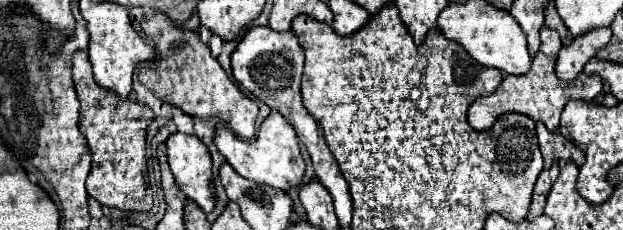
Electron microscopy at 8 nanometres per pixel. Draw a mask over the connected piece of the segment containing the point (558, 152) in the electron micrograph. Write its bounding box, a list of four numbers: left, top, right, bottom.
[536,123,584,169]

